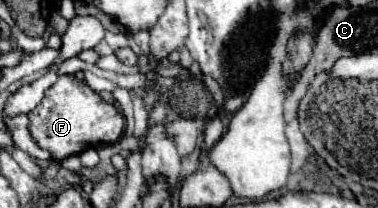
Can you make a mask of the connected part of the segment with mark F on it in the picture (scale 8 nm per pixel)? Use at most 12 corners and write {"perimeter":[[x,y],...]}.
{"perimeter":[[58,76],[28,118],[57,162],[124,134],[86,82]]}

